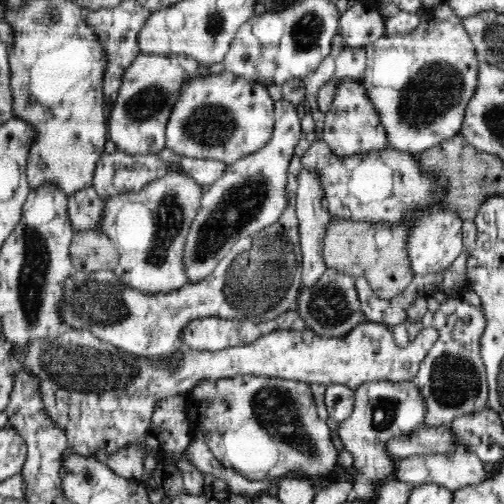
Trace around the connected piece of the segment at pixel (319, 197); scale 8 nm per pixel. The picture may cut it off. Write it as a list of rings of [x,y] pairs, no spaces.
[[[304,168],[300,170],[296,194],[295,211],[299,220],[299,237],[302,249],[302,289],[305,289],[312,286],[327,269],[324,255],[322,255],[322,244],[331,216],[324,208],[323,188],[321,188],[319,177],[316,177],[315,170],[305,170]]]

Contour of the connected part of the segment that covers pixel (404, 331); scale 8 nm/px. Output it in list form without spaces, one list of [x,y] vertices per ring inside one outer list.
[[[450,299],[439,306],[435,312],[427,311],[417,322],[410,322],[408,317],[404,322],[390,326],[396,345],[406,346],[415,340],[415,336],[424,328],[436,328],[438,330],[438,340],[434,346],[428,350],[428,372],[418,372],[414,380],[418,384],[420,395],[423,396],[427,407],[425,425],[426,427],[442,427],[450,425],[452,418],[464,417],[466,414],[480,413],[489,408],[488,381],[486,378],[486,367],[480,355],[480,338],[484,334],[487,322],[484,313],[478,307],[470,305],[463,299]]]

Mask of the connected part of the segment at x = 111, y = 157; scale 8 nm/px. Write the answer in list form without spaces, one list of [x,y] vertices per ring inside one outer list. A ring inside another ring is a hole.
[[[116,150],[112,154],[102,153],[93,174],[93,187],[102,199],[112,195],[126,194],[128,191],[139,191],[145,184],[162,178],[168,172],[168,165],[158,154],[126,154]]]

